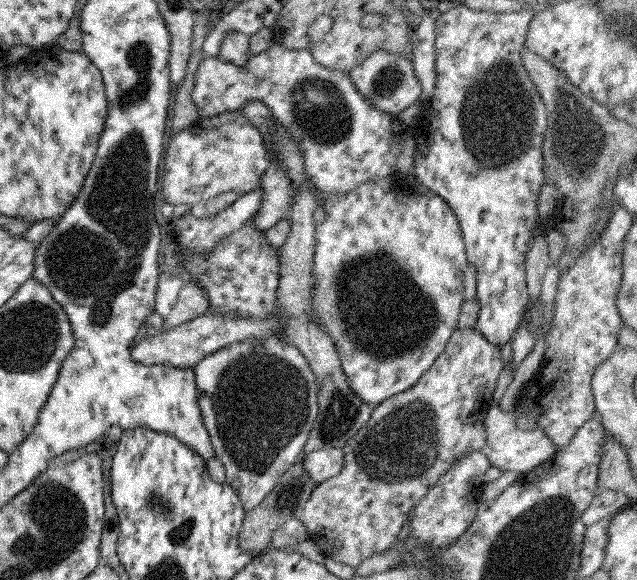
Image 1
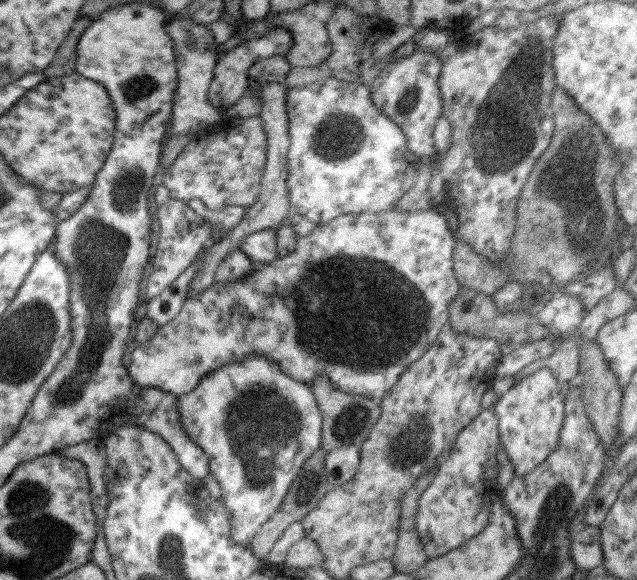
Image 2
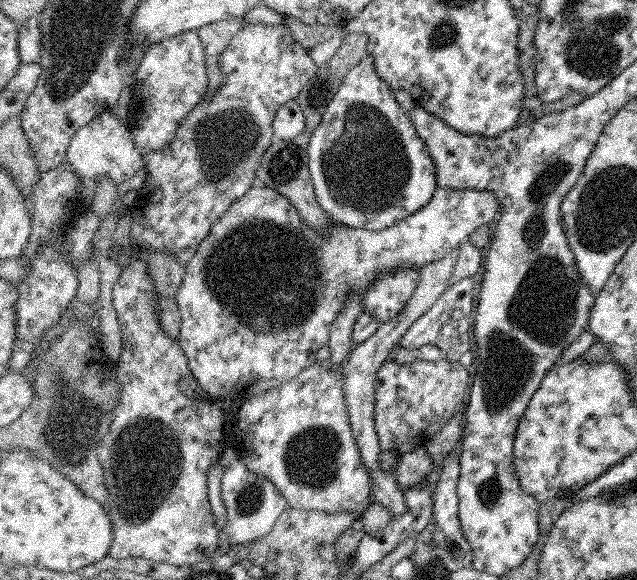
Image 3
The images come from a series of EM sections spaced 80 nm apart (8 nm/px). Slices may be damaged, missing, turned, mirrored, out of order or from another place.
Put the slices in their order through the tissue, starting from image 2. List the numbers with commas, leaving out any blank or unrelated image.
2, 3, 1

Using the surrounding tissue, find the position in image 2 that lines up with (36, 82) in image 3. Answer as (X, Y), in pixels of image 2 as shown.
(585, 510)

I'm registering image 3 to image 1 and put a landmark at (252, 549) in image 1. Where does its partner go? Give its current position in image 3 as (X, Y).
(358, 28)

